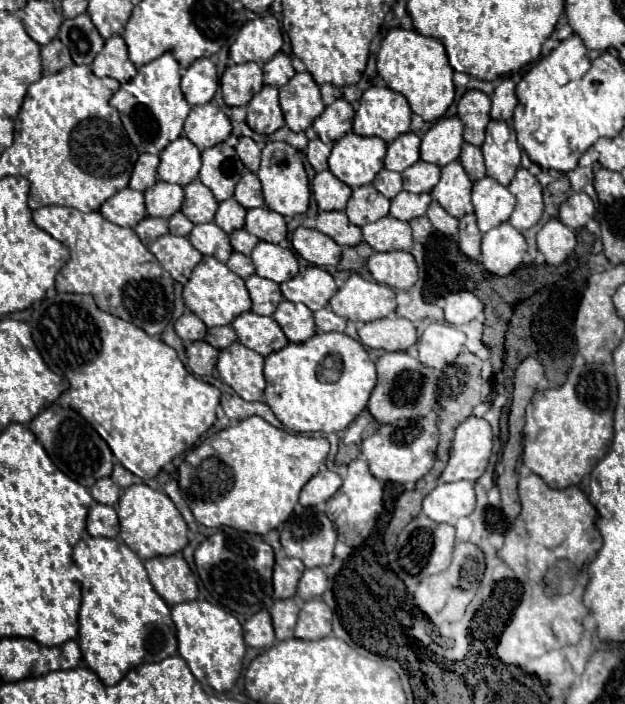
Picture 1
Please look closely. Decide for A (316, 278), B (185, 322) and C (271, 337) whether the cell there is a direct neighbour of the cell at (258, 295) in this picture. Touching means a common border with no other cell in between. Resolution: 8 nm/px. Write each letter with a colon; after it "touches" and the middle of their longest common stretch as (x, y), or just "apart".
A: touches (281, 291)
B: apart
C: touches (260, 315)

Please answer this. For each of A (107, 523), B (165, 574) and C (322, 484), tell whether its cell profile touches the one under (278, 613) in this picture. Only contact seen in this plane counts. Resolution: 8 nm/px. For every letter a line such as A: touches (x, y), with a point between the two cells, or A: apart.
A: apart
B: apart
C: apart

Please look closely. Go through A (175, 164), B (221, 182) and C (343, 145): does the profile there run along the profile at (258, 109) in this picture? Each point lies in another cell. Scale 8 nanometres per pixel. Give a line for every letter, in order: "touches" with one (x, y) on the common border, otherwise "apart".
A: apart
B: apart
C: apart

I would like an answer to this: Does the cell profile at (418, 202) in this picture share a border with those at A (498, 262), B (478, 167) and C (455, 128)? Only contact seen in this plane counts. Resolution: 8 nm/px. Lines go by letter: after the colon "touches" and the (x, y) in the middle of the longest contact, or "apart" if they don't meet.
A: apart
B: apart
C: apart

